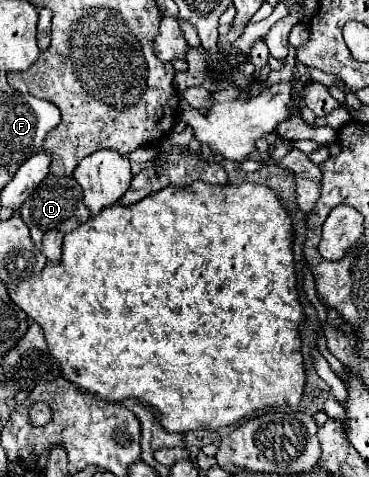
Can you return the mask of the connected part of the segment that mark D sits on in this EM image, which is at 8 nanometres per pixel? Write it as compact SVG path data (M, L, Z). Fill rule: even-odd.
M48 175L34 189L34 193L24 201L20 213L22 213L24 223L30 229L30 237L34 241L36 249L40 249L40 253L50 263L58 263L60 261L62 239L64 239L64 233L66 233L66 227L72 231L80 223L88 221L88 217L90 217L88 209L82 203L82 189L80 189L80 185L72 177L56 177L56 175Z

